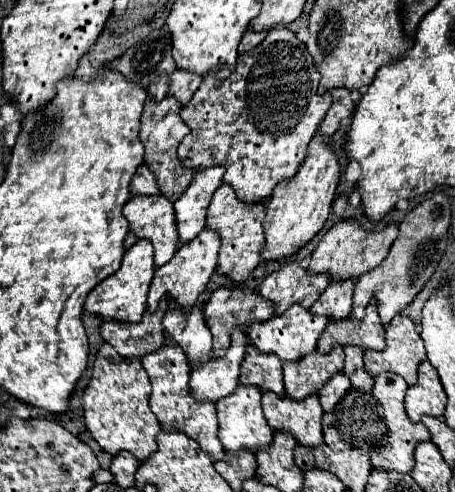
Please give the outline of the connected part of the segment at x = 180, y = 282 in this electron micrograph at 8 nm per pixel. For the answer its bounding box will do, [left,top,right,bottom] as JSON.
[148,229,220,315]

